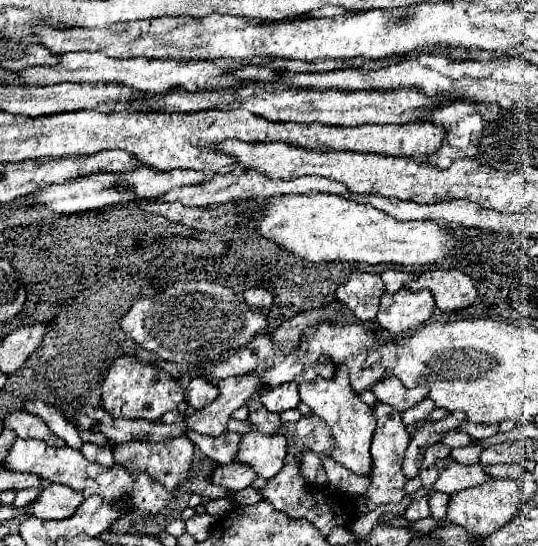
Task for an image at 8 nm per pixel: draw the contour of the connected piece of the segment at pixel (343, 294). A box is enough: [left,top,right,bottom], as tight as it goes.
[335,271,383,323]

